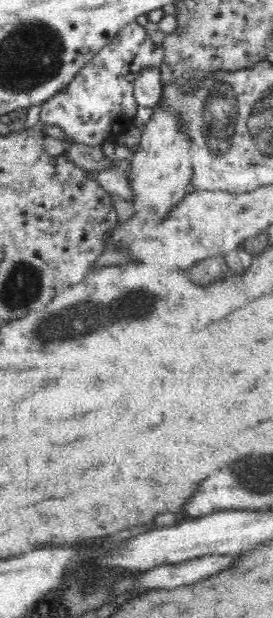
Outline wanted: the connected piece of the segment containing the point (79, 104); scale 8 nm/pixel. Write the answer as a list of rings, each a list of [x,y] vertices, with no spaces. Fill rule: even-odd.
[[[132,21],[108,46],[102,48],[100,52],[84,69],[72,79],[64,92],[58,96],[50,98],[46,104],[39,108],[39,120],[43,125],[58,126],[76,143],[88,144],[92,146],[100,145],[107,147],[106,138],[118,138],[118,132],[124,132],[132,126],[138,104],[134,97],[134,83],[140,72],[146,67],[158,67],[165,60],[162,46],[157,46],[150,41],[146,29]]]

